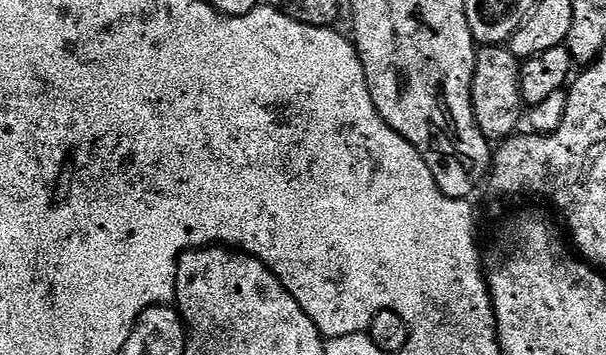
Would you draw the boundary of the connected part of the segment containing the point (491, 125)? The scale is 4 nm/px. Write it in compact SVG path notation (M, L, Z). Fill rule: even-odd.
M491 44L477 49L477 65L471 86L471 102L475 122L486 140L500 142L508 140L518 131L517 123L523 120L521 98L521 65L515 54L507 46Z

